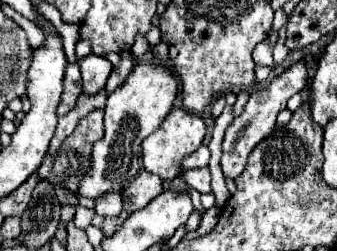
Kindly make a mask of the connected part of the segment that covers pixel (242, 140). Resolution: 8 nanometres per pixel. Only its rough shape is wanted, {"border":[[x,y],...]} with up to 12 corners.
{"border":[[304,61],[254,91],[226,129],[220,167],[236,179],[306,83]]}

